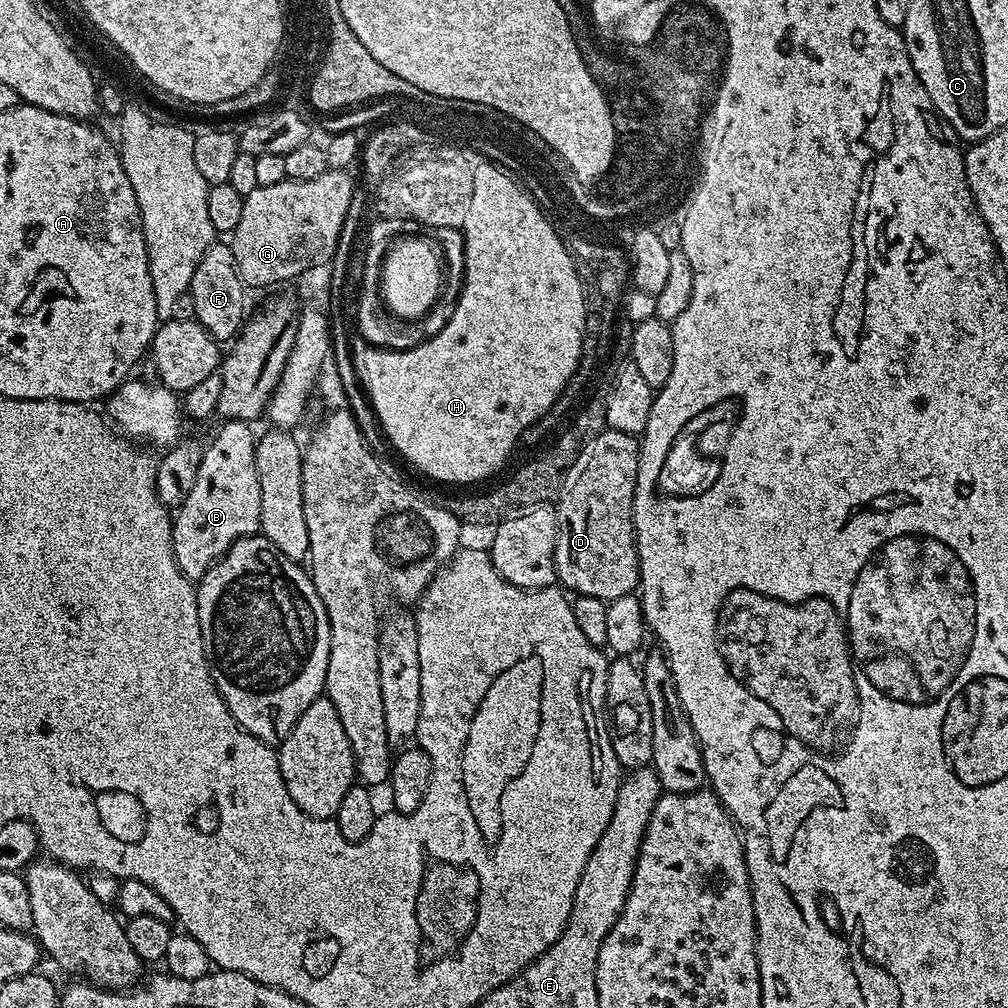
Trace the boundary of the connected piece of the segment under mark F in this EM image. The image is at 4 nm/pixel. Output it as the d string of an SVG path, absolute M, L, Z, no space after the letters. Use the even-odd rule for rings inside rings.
M214 242L198 262L189 292L194 299L196 320L217 342L231 341L246 320L246 286L237 274L231 245ZM225 340L225 341L224 341Z

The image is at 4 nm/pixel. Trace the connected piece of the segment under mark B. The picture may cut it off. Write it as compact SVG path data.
M243 420L221 423L216 437L207 441L194 490L175 513L172 549L180 572L187 580L199 582L235 540L260 532L258 470L254 466L257 437Z

